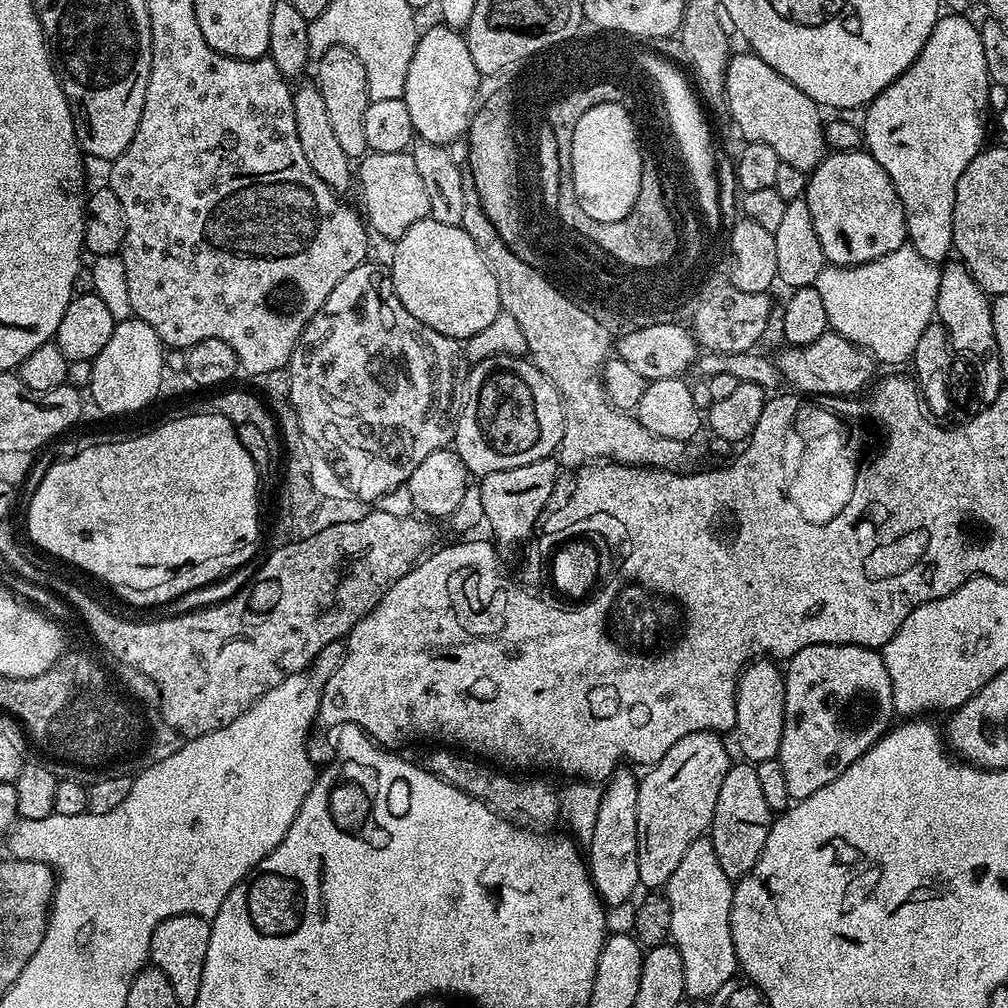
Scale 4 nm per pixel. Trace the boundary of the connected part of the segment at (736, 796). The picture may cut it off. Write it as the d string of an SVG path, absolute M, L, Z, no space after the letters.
M747 762L739 763L733 763L726 778L722 778L722 790L718 790L718 804L714 806L710 829L714 854L733 882L745 876L754 862L758 862L774 819L770 806L766 806L766 797L759 786L755 767Z

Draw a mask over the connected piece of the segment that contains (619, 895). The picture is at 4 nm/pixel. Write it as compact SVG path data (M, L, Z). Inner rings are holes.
M621 766L608 777L598 802L598 814L593 837L586 845L586 863L596 894L609 909L624 904L635 888L641 887L638 878L638 780Z

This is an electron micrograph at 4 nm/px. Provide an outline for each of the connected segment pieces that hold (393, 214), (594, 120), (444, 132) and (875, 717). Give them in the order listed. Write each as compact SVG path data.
M369 151L358 160L358 188L364 199L363 215L373 233L385 236L389 242L400 239L414 222L429 219L430 198L426 195L426 185L414 167L411 151L382 154Z
M618 104L595 105L574 126L572 189L578 206L594 222L624 220L638 200L645 153L640 150L636 126L633 115Z
M439 26L440 28L428 28L419 33L416 49L414 54L410 58L410 66L406 70L406 86L404 87L404 94L402 99L406 102L406 110L410 110L410 122L414 126L416 136L421 140L430 142L431 144L439 144L441 146L451 145L451 140L456 140L465 135L468 130L468 124L472 121L472 114L478 104L478 93L482 83L482 73L474 66L474 58L470 58L470 50L468 49L468 41L463 35L455 28L449 28L447 26Z
M815 644L787 661L784 678L784 725L778 757L793 801L822 790L893 727L890 674L883 655L857 644Z

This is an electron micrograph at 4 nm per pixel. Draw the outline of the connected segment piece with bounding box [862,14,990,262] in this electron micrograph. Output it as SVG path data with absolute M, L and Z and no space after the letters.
M964 14L941 15L930 34L930 38L926 38L926 46L922 46L916 61L897 80L890 82L890 86L886 86L886 90L882 90L882 94L875 96L866 105L862 125L863 147L876 159L878 166L882 166L882 170L886 170L886 174L902 202L910 246L914 250L918 250L918 254L922 254L922 258L933 262L947 261L953 251L952 223L954 222L954 194L958 190L958 178L962 178L962 170L966 170L966 166L970 166L972 159L982 151L986 144L986 141L984 141L984 119L988 116L988 88L990 89L990 81L986 70L986 54L982 54L982 38L980 37L979 27L975 23L972 25L968 19L969 17Z

